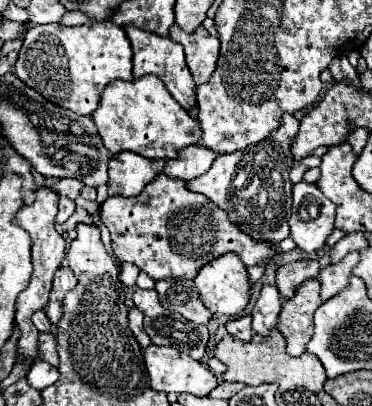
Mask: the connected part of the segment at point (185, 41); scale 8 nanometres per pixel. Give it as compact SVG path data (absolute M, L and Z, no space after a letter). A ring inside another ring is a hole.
M171 25L169 37L183 45L187 67L193 75L195 85L199 87L201 83L207 83L211 73L215 71L221 43L211 37L205 27L199 27L195 33L185 33L179 25Z

